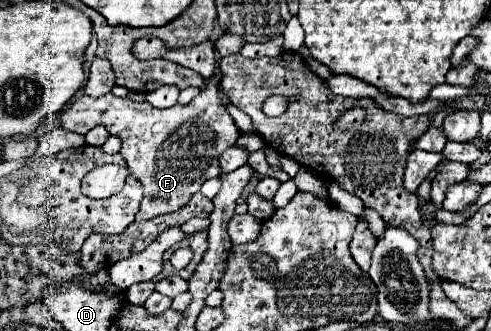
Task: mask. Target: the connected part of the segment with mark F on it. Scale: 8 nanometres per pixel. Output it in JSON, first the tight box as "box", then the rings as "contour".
{"box":[60,79,240,221],"contour":[[[210,79],[202,93],[188,105],[176,103],[168,109],[156,109],[146,101],[134,103],[112,93],[96,99],[82,95],[68,111],[62,113],[60,125],[66,131],[82,135],[96,125],[104,125],[110,135],[122,139],[120,153],[126,159],[126,169],[130,175],[138,177],[144,187],[144,199],[140,203],[140,211],[136,213],[136,221],[154,219],[186,205],[190,197],[200,191],[200,185],[206,179],[220,175],[218,157],[240,137],[234,119],[228,115],[220,99],[216,79]]]}

